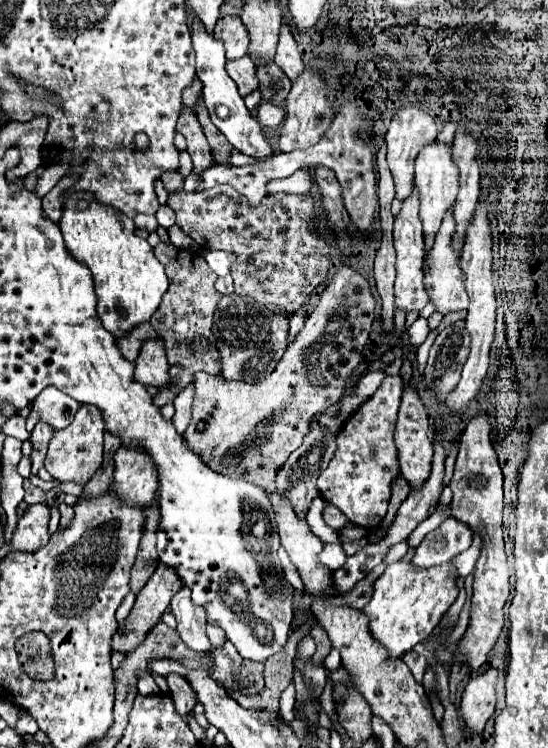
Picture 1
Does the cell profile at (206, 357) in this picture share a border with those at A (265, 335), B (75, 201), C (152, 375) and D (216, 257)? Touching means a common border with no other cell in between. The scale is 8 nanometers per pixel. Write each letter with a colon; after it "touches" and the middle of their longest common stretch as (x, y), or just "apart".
A: touches (215, 337)
B: touches (168, 283)
C: touches (167, 362)
D: touches (208, 264)

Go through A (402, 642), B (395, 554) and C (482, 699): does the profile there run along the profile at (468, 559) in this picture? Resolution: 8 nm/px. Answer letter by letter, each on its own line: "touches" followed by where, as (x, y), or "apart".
A: touches (453, 570)
B: apart
C: apart

